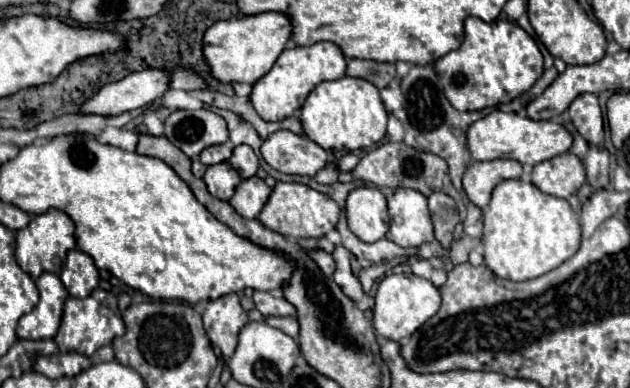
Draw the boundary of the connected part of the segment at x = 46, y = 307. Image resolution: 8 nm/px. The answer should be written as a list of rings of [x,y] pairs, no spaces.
[[[44,273],[36,279],[36,287],[40,291],[40,301],[18,321],[16,333],[20,339],[52,339],[60,327],[64,301],[68,297],[60,277]]]

